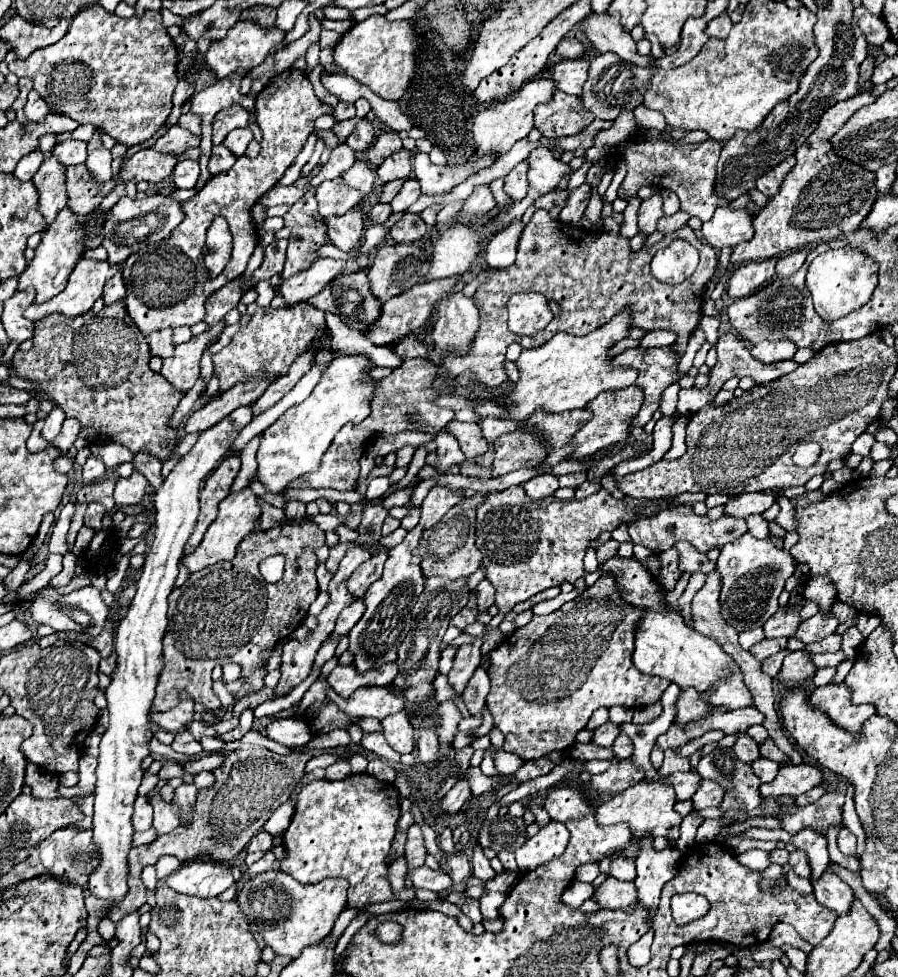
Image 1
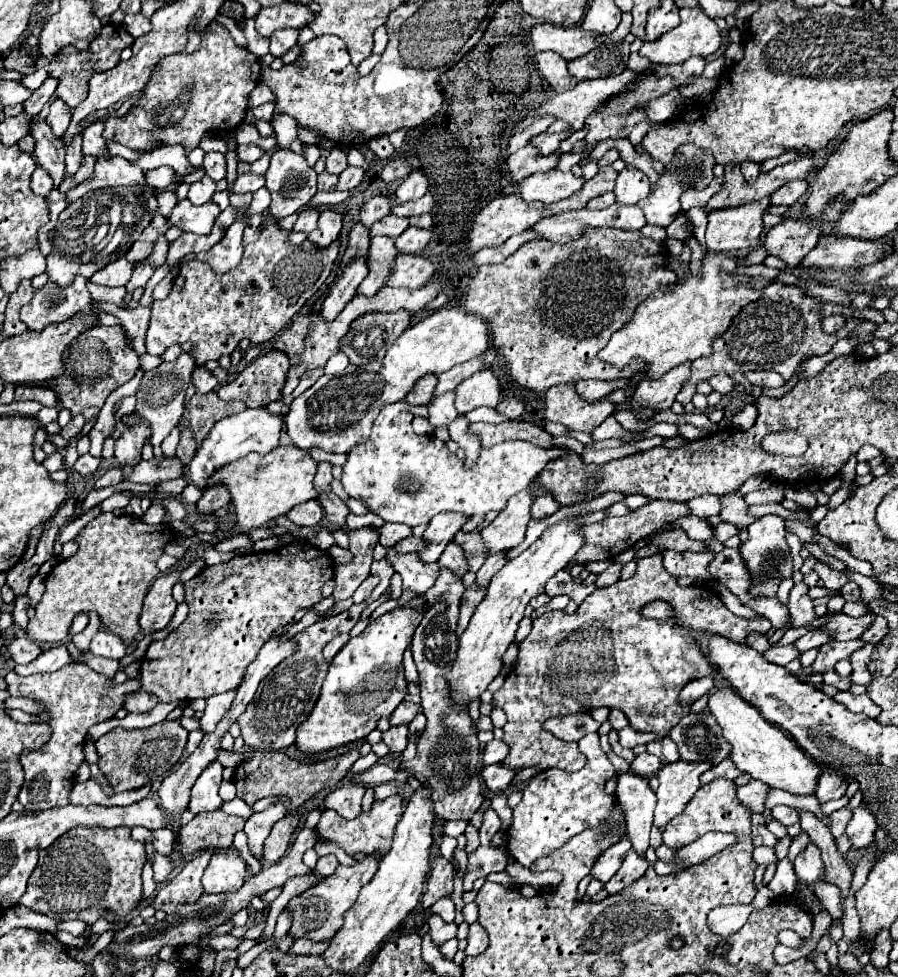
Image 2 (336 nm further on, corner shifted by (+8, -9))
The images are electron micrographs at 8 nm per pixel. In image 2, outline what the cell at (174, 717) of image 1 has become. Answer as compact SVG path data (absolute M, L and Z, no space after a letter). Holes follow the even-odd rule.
M139 689L139 691L131 693L131 695L127 695L127 699L125 699L125 709L127 709L129 713L145 713L145 711L151 711L157 703L159 703L159 699L157 699L155 695Z

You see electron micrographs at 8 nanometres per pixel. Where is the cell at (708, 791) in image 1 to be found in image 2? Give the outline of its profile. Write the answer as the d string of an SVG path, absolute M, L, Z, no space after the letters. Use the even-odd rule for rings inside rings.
M751 779L747 785L737 789L737 797L743 805L747 805L753 813L765 811L765 799L767 799L769 787L765 783L759 783L757 779Z

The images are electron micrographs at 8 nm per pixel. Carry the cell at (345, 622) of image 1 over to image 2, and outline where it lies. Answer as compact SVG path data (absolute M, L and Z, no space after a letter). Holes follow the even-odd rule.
M369 575L369 577L357 587L357 591L353 593L353 603L363 603L363 601L367 601L369 595L371 595L371 591L373 591L377 585L379 585L379 577Z

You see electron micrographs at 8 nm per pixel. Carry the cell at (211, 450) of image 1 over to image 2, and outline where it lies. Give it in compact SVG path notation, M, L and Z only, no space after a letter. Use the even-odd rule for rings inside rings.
M245 409L237 415L225 417L219 423L215 423L215 427L211 429L211 435L203 441L203 445L195 453L193 461L185 467L183 477L197 487L205 487L207 479L223 465L227 465L231 461L239 461L241 457L245 457L251 451L255 451L259 455L267 455L269 451L277 449L281 431L283 431L283 417L269 413L267 409Z

